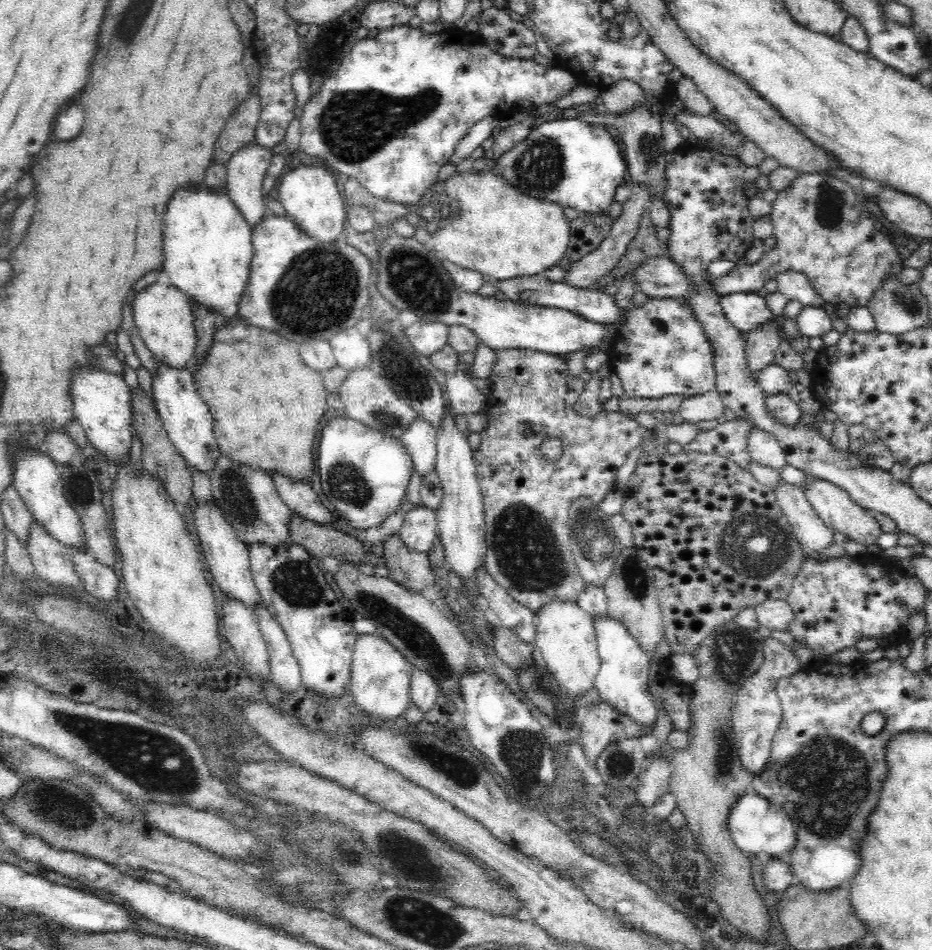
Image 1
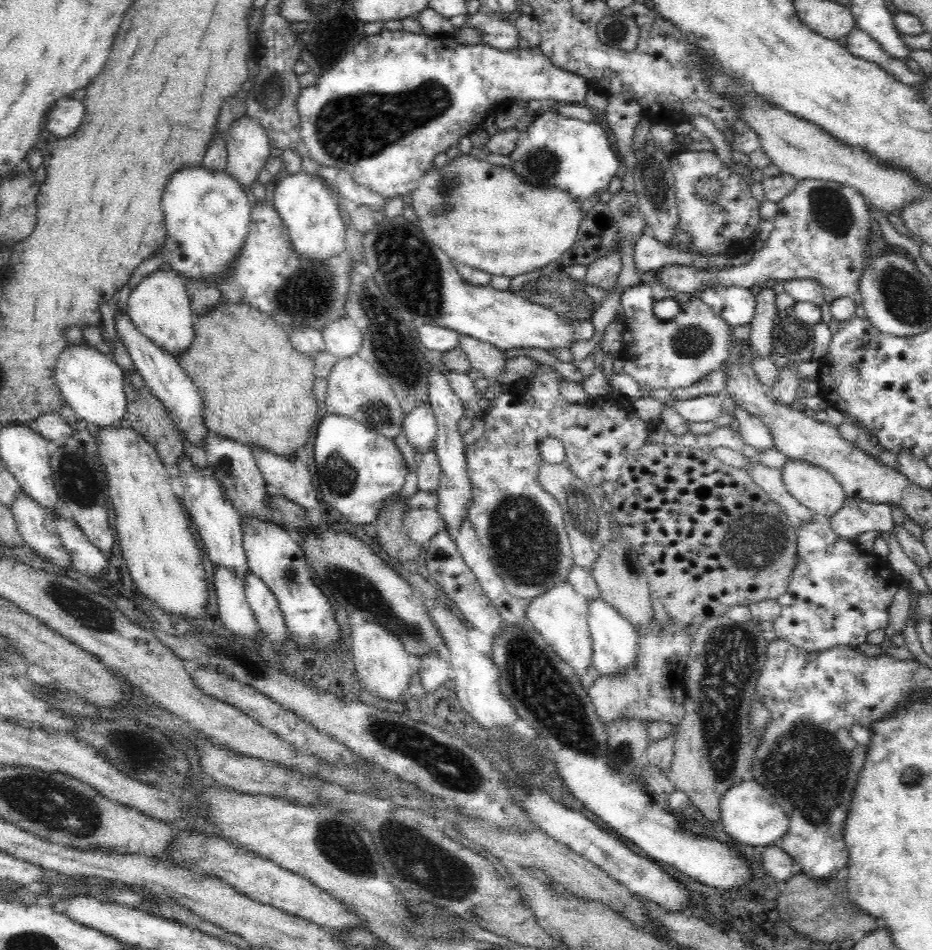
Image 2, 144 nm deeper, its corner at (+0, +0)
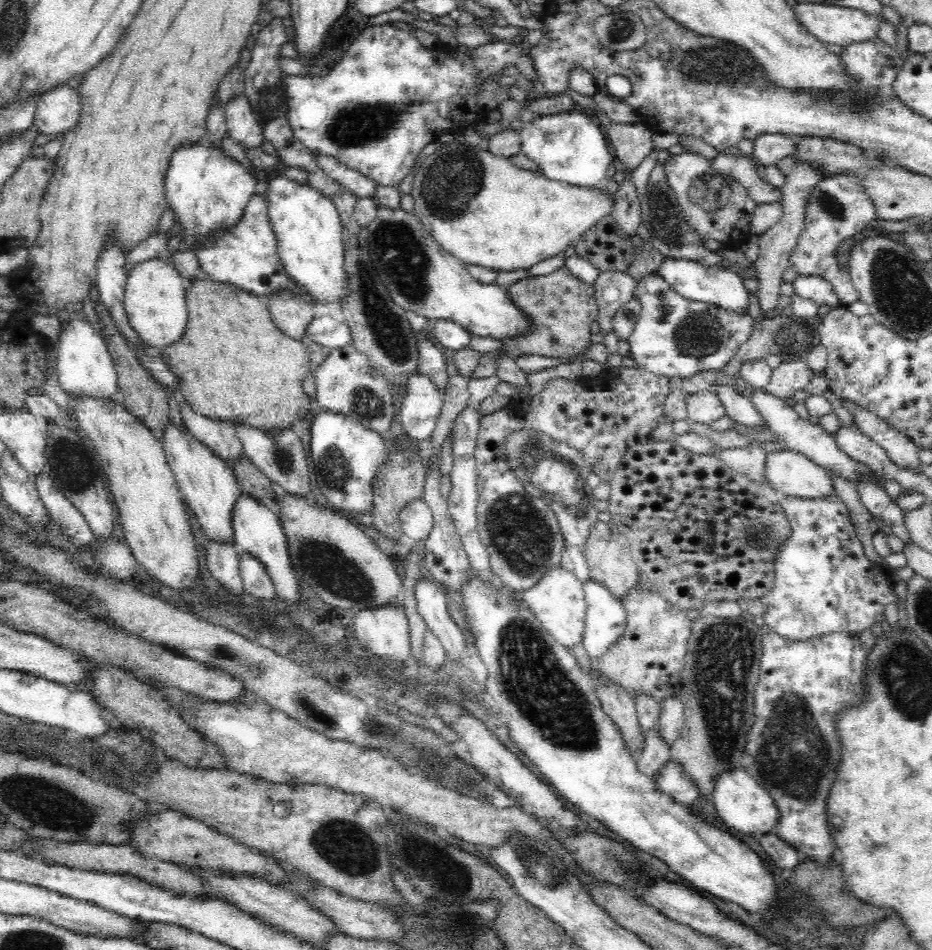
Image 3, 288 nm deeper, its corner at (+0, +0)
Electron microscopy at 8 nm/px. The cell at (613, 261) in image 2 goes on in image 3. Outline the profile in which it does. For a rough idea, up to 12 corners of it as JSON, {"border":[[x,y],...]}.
{"border":[[600,272],[596,304],[600,332],[612,332],[614,314],[638,284],[628,272]]}

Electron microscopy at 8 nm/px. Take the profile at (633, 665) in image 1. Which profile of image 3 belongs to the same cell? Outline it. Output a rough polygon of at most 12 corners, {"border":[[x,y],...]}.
{"border":[[584,582],[584,648],[600,660],[626,632],[626,608]]}

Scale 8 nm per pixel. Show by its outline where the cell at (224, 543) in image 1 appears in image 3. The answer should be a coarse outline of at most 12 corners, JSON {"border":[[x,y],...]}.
{"border":[[172,422],[164,454],[206,538],[236,544],[228,468]]}

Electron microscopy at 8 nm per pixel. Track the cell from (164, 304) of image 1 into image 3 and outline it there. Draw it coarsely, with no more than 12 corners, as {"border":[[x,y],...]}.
{"border":[[166,258],[130,270],[130,326],[148,346],[182,340],[188,284]]}

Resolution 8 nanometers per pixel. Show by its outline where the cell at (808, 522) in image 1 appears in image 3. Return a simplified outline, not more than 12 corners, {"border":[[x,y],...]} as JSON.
{"border":[[760,446],[714,454],[758,484],[766,482],[766,452]]}

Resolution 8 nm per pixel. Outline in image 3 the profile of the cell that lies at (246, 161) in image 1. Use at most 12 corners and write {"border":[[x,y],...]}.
{"border":[[244,94],[226,106],[228,138],[246,154],[264,142]]}

